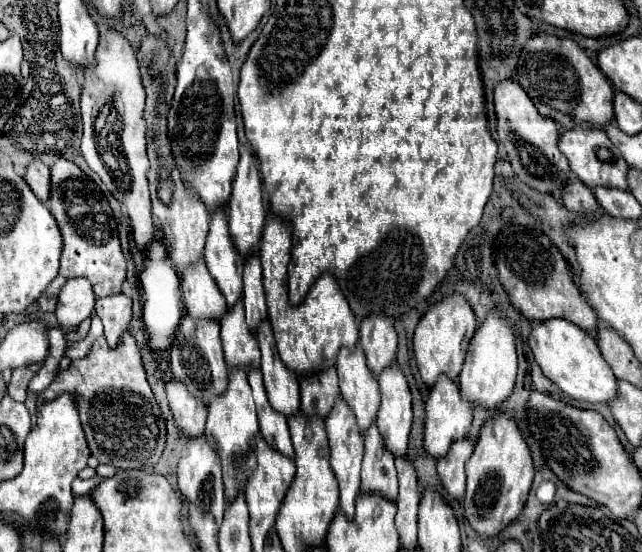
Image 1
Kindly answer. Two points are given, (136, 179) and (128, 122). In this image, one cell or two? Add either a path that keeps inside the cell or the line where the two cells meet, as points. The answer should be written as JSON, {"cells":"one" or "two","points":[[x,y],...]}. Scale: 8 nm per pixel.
{"cells":"one","points":[[132,151]]}

